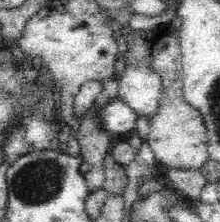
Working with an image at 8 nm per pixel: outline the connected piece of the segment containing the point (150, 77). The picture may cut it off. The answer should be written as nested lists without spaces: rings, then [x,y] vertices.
[[[125,62],[126,69],[118,81],[118,98],[124,101],[138,117],[147,118],[148,115],[156,111],[159,105],[162,90],[160,73],[151,70],[147,64],[135,66],[133,62]]]

